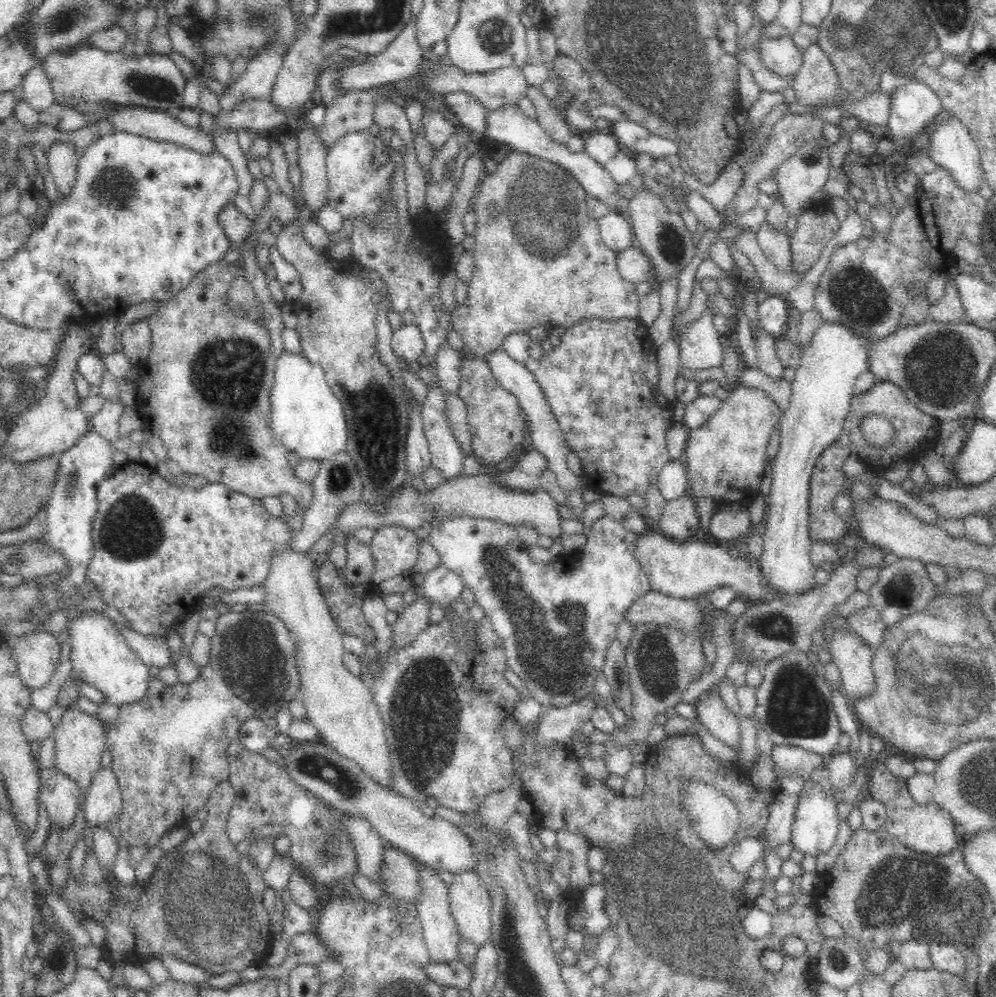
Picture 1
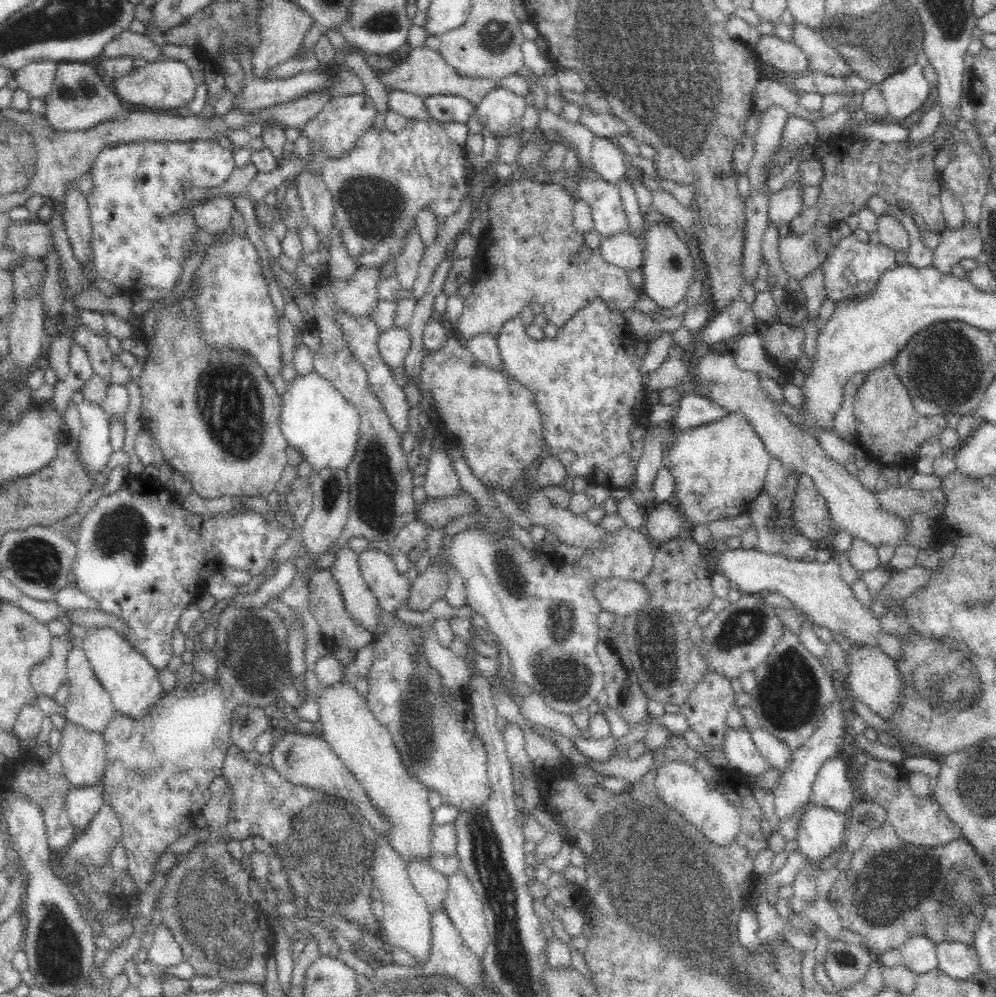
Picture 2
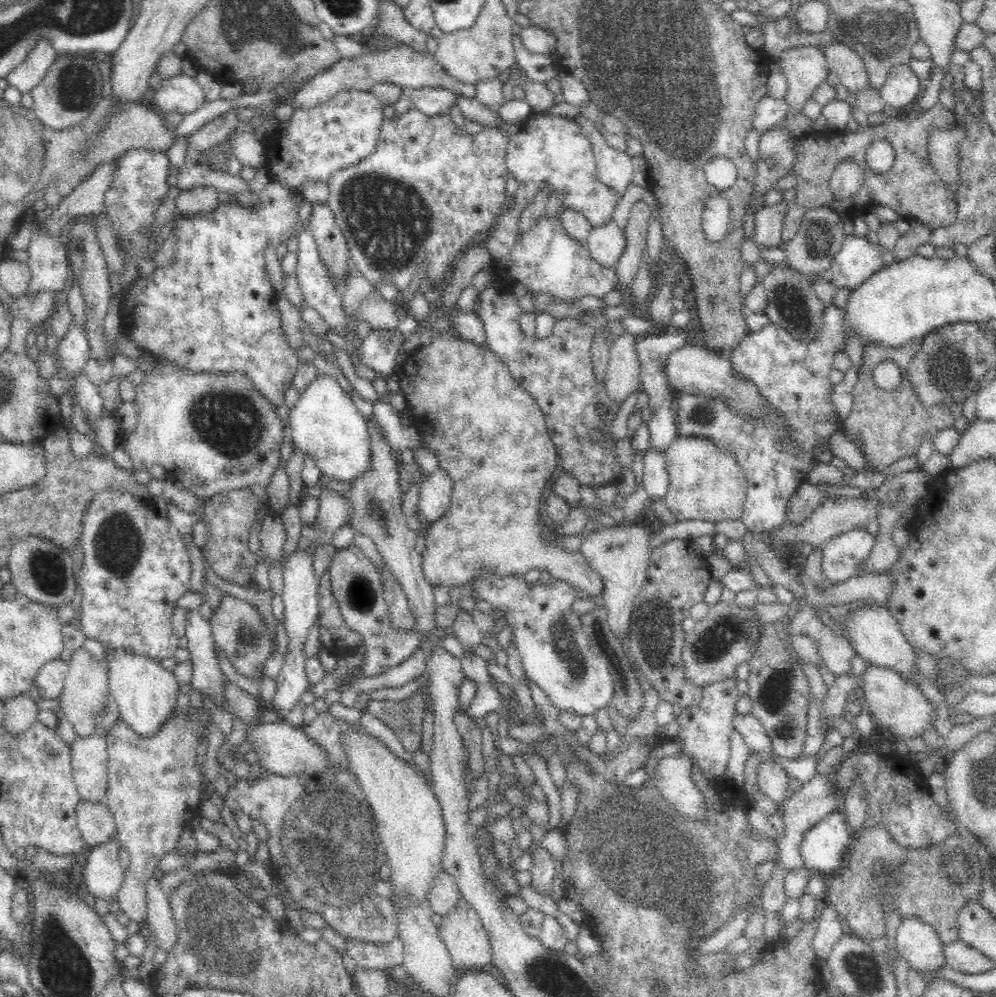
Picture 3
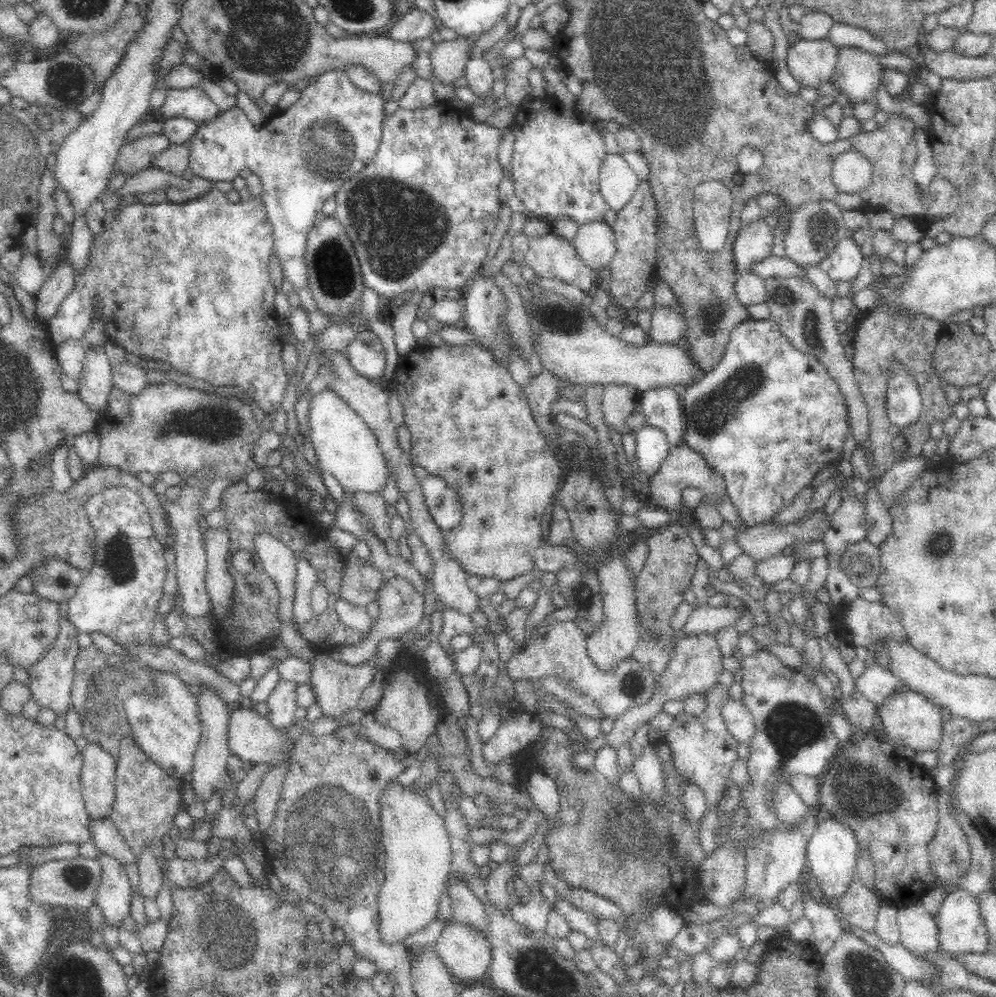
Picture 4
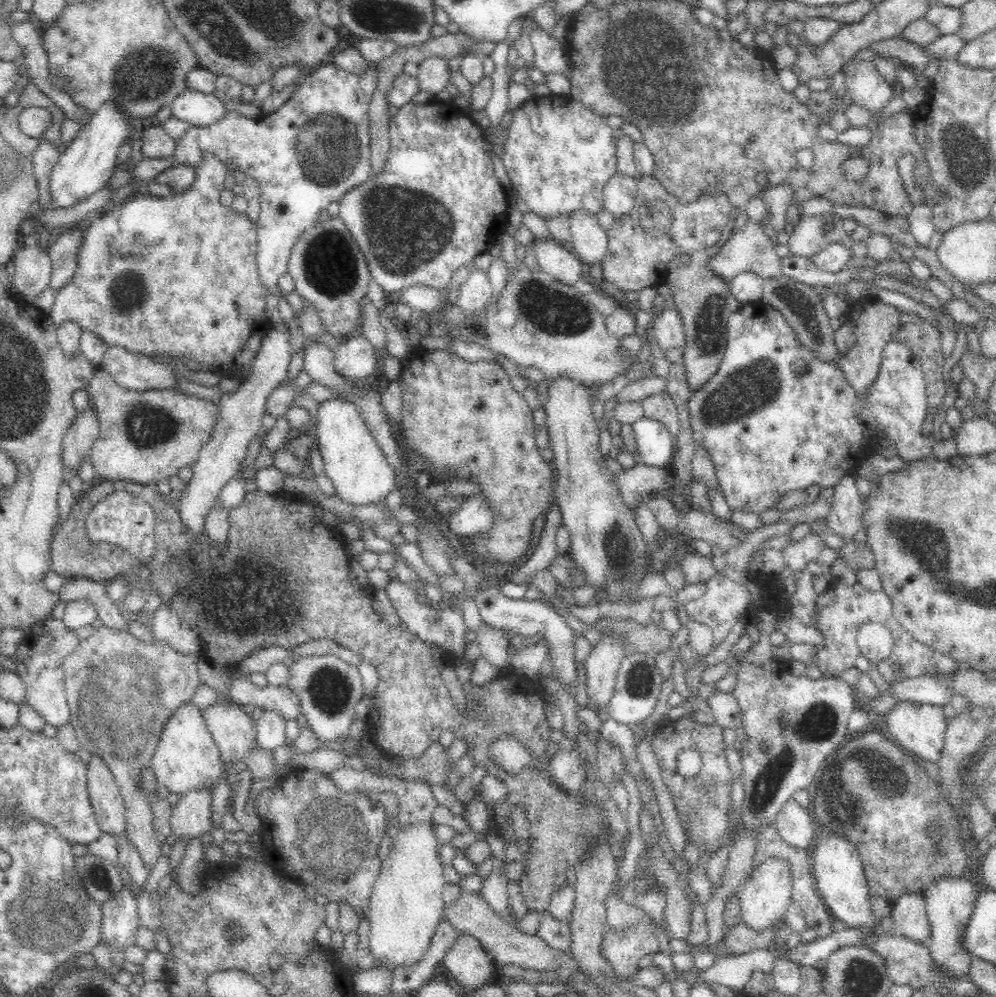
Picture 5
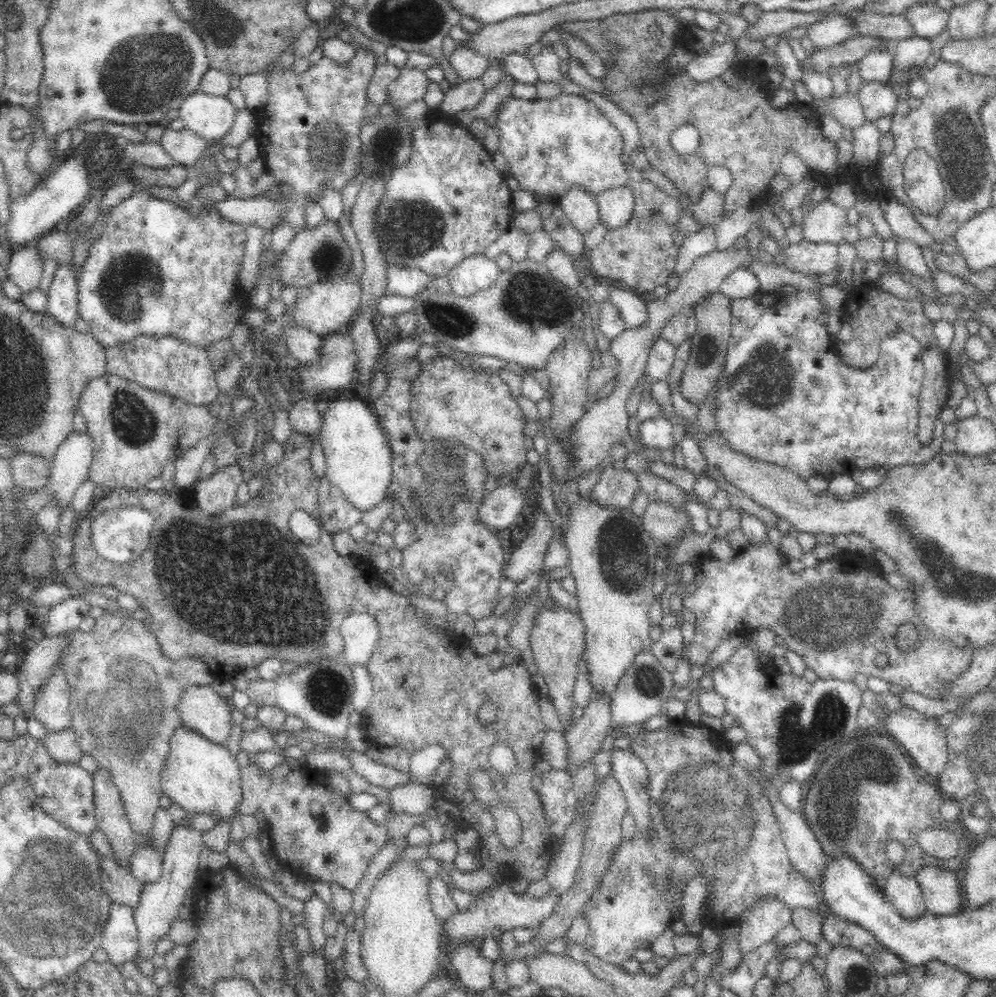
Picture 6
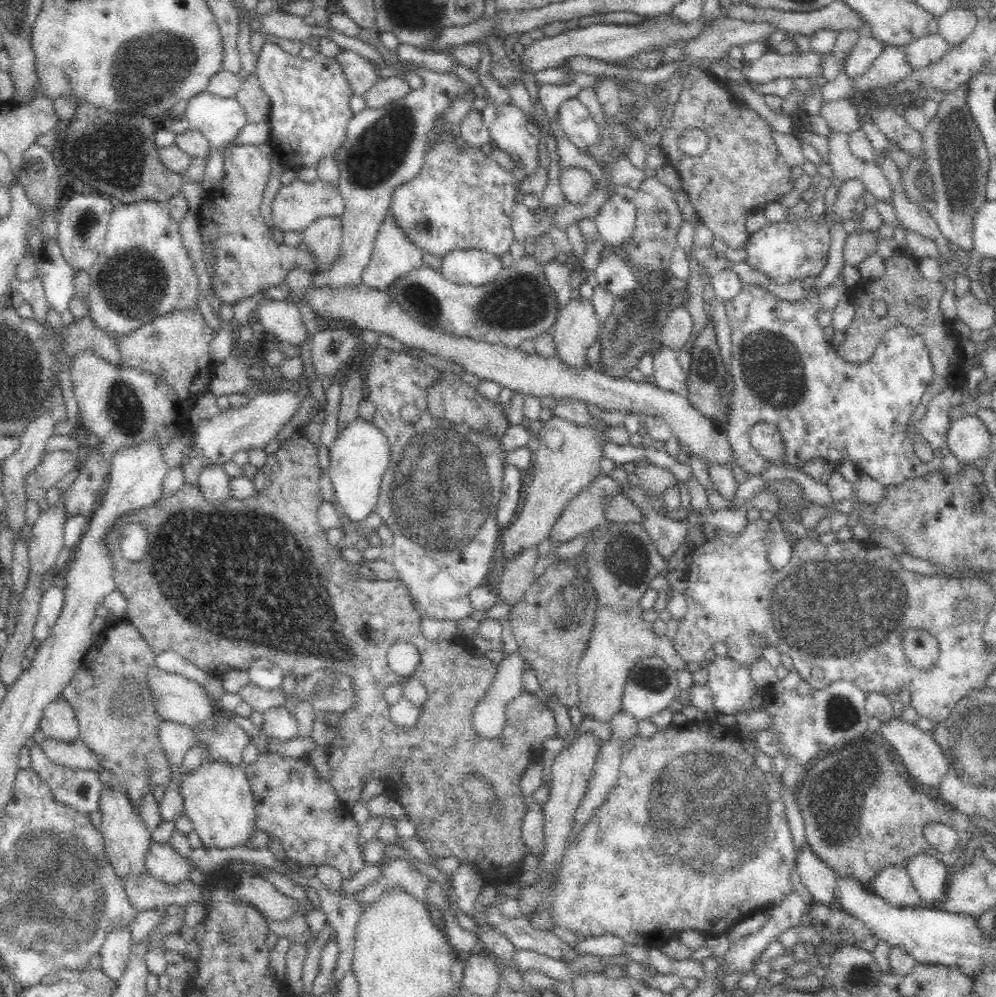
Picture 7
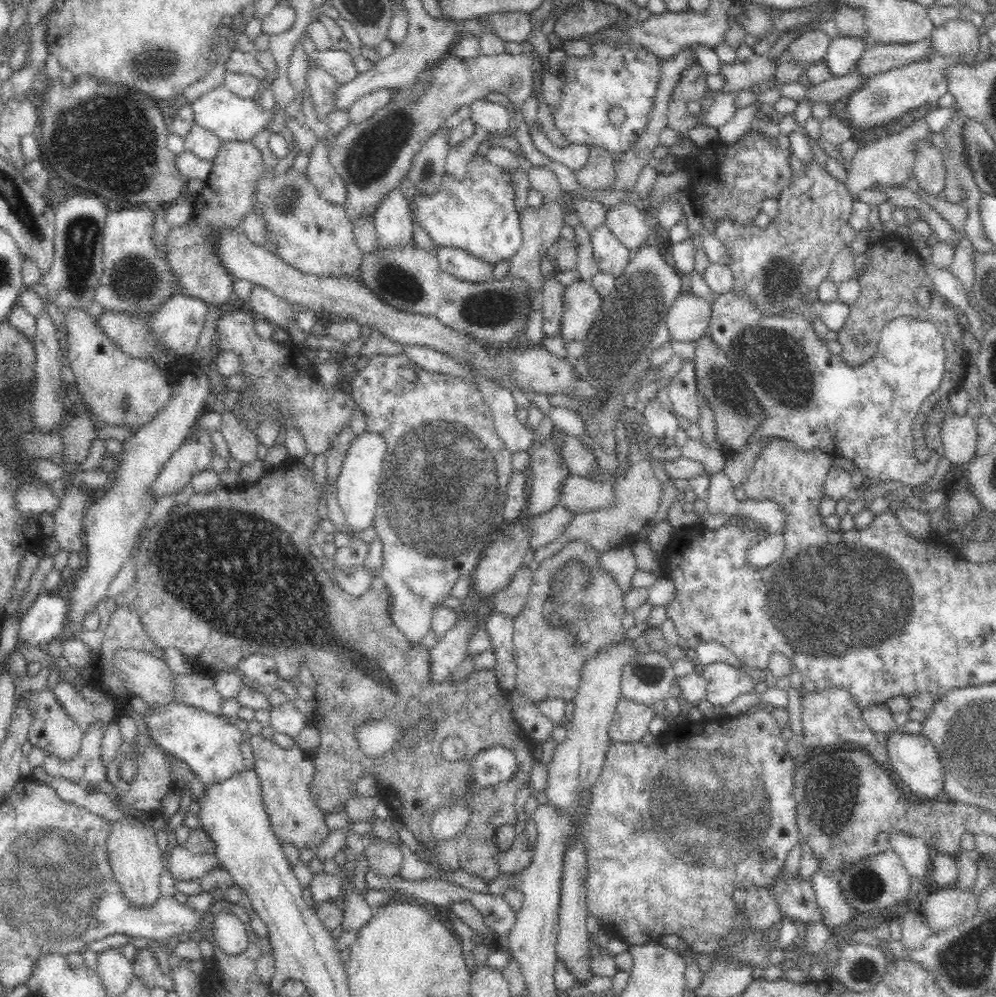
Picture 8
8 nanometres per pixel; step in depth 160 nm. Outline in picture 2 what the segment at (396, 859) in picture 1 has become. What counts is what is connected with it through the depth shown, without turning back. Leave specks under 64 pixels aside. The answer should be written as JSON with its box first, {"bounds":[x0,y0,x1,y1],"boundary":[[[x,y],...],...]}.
{"bounds":[406,859,446,912],"boundary":[[[418,859],[406,862],[406,875],[430,912],[443,906],[446,894],[446,877],[434,872],[427,861]]]}

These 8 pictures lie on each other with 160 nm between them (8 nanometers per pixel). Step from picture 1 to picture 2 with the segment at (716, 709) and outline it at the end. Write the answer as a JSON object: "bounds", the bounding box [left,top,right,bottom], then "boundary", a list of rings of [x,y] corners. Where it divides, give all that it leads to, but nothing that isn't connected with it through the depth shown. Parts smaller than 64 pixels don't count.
{"bounds":[722,726,770,775],"boundary":[[[727,726],[722,751],[728,759],[728,766],[743,774],[762,775],[770,768],[744,726],[740,729],[732,729]]]}

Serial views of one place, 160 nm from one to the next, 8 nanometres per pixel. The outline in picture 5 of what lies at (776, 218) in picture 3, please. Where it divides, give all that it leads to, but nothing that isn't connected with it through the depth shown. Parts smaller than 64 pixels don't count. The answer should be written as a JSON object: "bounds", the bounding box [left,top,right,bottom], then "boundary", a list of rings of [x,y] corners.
{"bounds":[710,222,782,282],"boundary":[[[748,222],[742,230],[734,231],[723,248],[710,258],[710,269],[724,281],[730,282],[744,272],[758,274],[763,280],[782,275],[782,259],[776,253],[776,242],[766,235],[764,227]]]}

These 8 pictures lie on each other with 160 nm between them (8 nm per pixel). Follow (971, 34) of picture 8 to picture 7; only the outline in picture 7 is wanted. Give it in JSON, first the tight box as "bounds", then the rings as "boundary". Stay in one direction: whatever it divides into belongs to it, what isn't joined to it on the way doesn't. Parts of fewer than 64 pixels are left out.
{"bounds":[937,9,979,46],"boundary":[[[951,9],[937,18],[938,34],[956,46],[974,30],[979,18],[971,9]]]}

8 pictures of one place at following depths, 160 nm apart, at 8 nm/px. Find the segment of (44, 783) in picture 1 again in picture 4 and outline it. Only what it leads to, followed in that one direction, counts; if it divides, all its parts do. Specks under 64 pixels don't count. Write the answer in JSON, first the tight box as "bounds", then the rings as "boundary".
{"bounds":[89,817,133,865],"boundary":[[[109,817],[91,819],[89,821],[89,836],[89,841],[94,842],[99,852],[115,856],[123,865],[126,862],[133,862],[130,847],[126,845],[126,841]]]}

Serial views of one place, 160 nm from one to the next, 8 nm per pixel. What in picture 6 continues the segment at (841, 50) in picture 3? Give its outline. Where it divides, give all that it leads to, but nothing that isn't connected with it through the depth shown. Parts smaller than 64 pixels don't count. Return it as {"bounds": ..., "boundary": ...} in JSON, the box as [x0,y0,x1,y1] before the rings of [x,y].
{"bounds":[855,80,898,123],"boundary":[[[860,80],[855,94],[864,109],[866,120],[871,123],[878,116],[894,111],[898,100],[891,85],[879,80]]]}

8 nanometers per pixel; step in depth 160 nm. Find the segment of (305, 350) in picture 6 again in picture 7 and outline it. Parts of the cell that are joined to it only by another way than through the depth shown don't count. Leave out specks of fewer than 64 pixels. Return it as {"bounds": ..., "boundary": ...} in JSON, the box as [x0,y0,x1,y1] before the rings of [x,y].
{"bounds":[259,300,310,349],"boundary":[[[290,300],[261,302],[259,324],[264,327],[265,338],[276,338],[299,349],[310,335],[301,312]]]}

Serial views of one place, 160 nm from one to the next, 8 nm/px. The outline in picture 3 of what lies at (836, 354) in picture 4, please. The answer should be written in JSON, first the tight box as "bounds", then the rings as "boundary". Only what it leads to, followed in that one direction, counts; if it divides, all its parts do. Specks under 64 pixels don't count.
{"bounds":[763,262,824,340],"boundary":[[[780,262],[774,264],[769,275],[763,278],[764,289],[767,293],[768,306],[766,316],[769,322],[785,328],[794,339],[813,340],[816,330],[820,328],[824,305],[814,295],[814,290],[804,275],[796,274],[790,267]]]}

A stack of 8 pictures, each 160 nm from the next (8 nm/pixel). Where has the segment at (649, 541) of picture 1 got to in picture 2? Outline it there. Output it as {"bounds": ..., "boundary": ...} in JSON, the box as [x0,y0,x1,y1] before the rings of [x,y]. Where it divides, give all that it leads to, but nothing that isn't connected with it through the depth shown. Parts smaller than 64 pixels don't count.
{"bounds":[703,548,881,646],"boundary":[[[713,548],[703,551],[704,571],[710,578],[721,576],[728,586],[738,588],[742,595],[765,595],[778,592],[801,608],[814,620],[816,625],[825,626],[832,632],[839,632],[854,646],[871,644],[876,646],[876,638],[881,632],[877,611],[860,607],[854,597],[851,585],[840,575],[840,567],[833,557],[825,563],[786,559],[784,555],[762,552],[758,549]]]}

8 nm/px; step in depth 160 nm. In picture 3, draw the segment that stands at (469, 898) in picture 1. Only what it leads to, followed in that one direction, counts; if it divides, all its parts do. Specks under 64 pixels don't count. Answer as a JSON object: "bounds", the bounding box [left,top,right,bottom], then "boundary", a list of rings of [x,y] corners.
{"bounds":[439,896,491,970],"boundary":[[[458,896],[452,910],[441,918],[439,933],[456,970],[483,970],[491,967],[489,934],[478,912],[474,910],[474,907],[467,900],[463,899],[463,896]]]}

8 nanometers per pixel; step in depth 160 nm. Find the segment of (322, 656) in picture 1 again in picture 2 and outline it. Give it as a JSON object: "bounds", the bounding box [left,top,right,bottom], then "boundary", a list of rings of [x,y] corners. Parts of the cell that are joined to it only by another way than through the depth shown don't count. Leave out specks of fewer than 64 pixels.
{"bounds":[314,680,433,862],"boundary":[[[340,680],[331,684],[319,681],[314,692],[319,706],[321,729],[318,736],[329,744],[336,757],[354,774],[366,789],[374,806],[396,825],[389,842],[405,862],[428,859],[430,826],[433,809],[428,807],[429,790],[416,783],[401,762],[394,740],[386,726],[374,716],[363,695],[354,683]]]}

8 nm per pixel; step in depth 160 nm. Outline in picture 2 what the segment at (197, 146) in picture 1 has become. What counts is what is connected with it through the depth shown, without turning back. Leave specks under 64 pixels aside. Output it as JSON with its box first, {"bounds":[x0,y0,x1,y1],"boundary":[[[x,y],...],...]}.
{"bounds":[44,62,130,131],"boundary":[[[59,62],[55,85],[45,102],[44,117],[56,130],[85,131],[103,122],[123,121],[130,112],[99,70],[82,63]]]}

